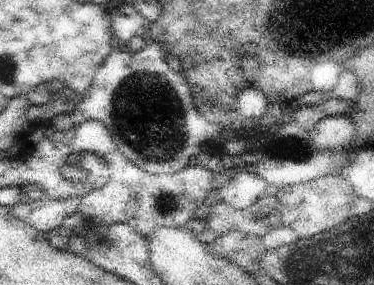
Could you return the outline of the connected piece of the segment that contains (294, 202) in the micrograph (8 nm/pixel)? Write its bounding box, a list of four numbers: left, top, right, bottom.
[277,173,357,238]

